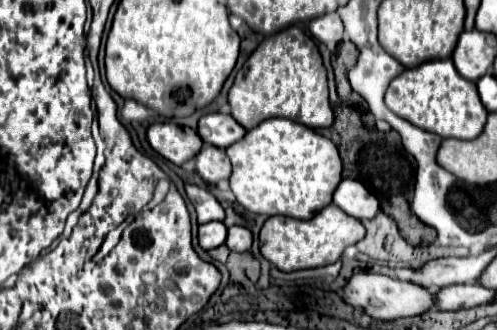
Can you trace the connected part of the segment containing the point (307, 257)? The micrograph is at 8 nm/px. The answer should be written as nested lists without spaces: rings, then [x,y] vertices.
[[[335,204],[325,206],[317,216],[311,220],[295,220],[287,216],[271,216],[259,234],[261,240],[261,254],[279,270],[293,272],[303,268],[319,268],[335,264],[343,250],[351,244],[357,244],[365,236],[365,226],[345,214]]]

